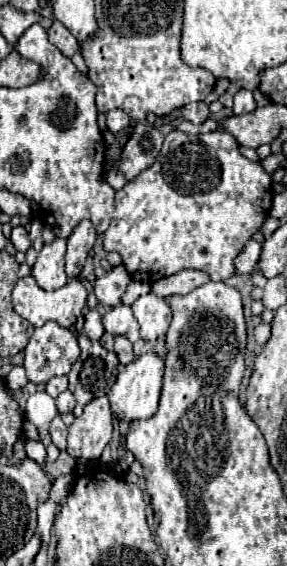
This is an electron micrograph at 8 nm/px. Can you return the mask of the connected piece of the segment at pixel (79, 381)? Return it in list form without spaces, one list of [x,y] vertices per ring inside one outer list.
[[[79,333],[79,347],[81,357],[75,361],[73,369],[67,375],[69,391],[77,399],[77,407],[73,411],[75,417],[81,415],[83,407],[93,397],[107,395],[119,373],[117,355],[103,349],[99,341],[91,341],[89,337]]]

